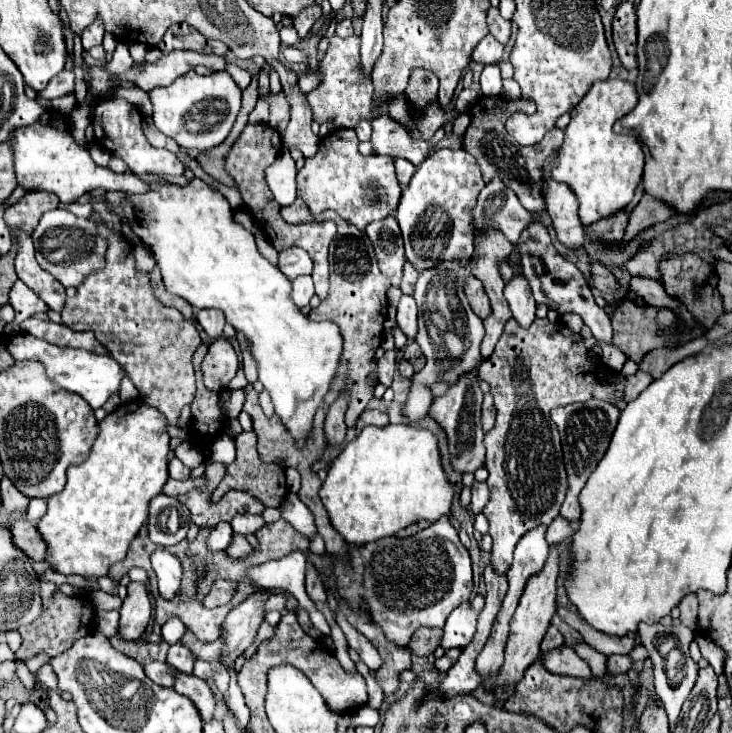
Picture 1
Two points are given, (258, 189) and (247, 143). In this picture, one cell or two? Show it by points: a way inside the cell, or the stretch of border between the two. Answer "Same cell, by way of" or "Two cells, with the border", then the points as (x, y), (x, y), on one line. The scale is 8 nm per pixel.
Same cell, by way of (249, 165)

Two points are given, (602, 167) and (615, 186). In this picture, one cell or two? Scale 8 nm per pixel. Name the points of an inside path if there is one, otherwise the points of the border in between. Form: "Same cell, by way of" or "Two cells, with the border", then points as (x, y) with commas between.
Same cell, by way of (606, 177)

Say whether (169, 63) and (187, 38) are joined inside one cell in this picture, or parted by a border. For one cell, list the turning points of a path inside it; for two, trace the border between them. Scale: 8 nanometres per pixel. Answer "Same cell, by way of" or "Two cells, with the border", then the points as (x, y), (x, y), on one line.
Two cells, with the border (163, 54), (183, 50), (194, 51), (209, 55), (225, 56)

